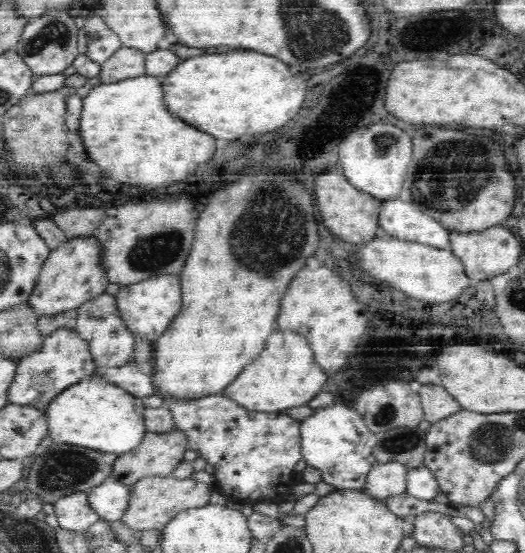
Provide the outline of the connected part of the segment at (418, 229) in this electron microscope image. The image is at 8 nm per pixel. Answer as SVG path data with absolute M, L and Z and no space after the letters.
M398 197L384 200L379 227L381 235L388 235L392 239L414 241L437 248L451 245L451 230L442 227L435 217L418 211L416 204L410 200L405 202Z

